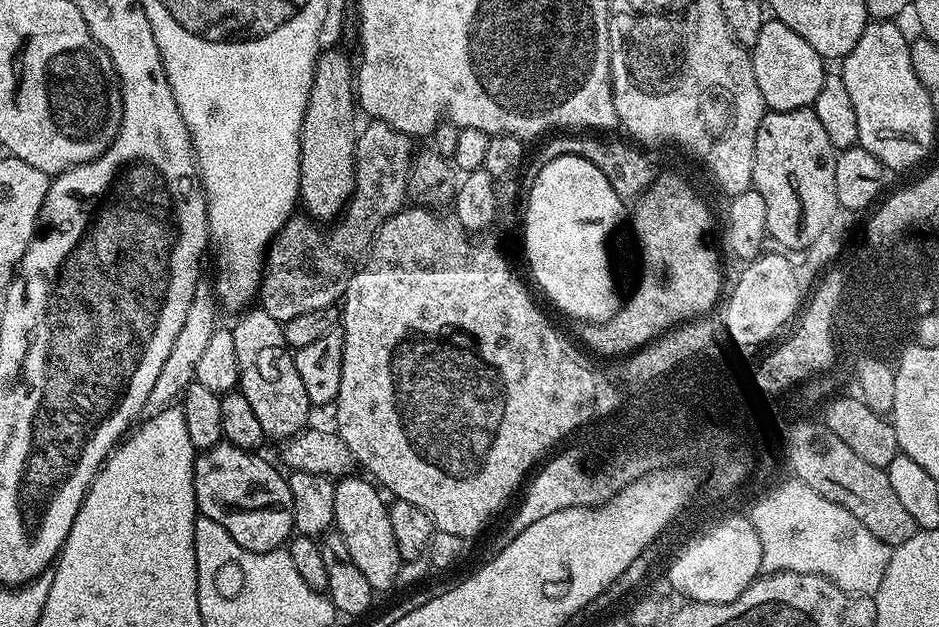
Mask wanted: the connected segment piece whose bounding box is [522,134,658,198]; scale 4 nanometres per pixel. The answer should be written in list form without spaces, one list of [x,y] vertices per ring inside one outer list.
[[[549,135],[547,139],[540,142],[545,142],[545,144],[537,143],[535,145],[537,148],[534,149],[533,152],[531,149],[530,155],[527,157],[526,163],[523,165],[522,175],[525,176],[528,181],[532,181],[534,178],[538,178],[538,170],[542,170],[542,166],[546,166],[546,162],[550,162],[559,156],[577,156],[578,158],[586,158],[586,162],[594,162],[594,166],[598,166],[598,170],[602,170],[602,174],[606,174],[610,186],[614,186],[614,190],[619,194],[619,196],[621,196],[621,198],[635,198],[642,195],[658,175],[657,169],[652,169],[652,164],[648,161],[647,154],[639,152],[639,150],[644,150],[641,150],[632,142],[623,144],[620,140],[599,140],[596,136],[599,135]]]

